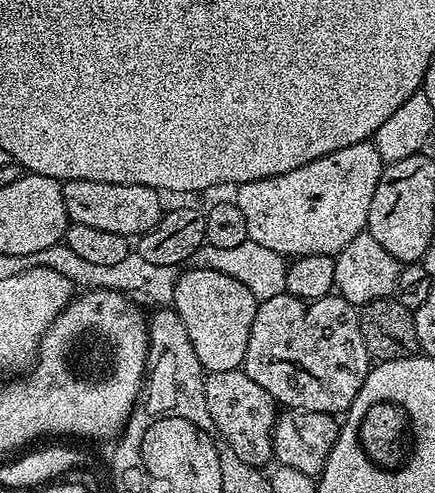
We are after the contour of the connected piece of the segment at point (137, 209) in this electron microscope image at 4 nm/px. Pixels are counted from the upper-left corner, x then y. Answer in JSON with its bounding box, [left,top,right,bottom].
[62,179,166,239]

